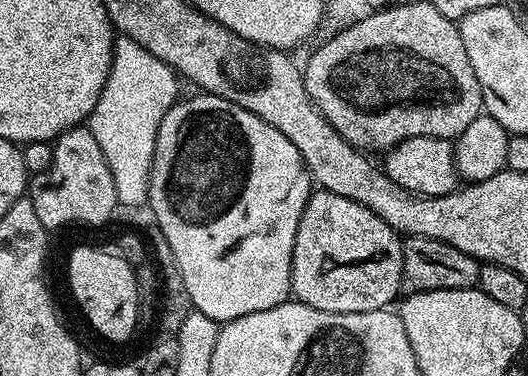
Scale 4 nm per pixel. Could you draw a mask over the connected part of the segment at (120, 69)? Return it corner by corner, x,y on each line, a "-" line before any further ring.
118,37
114,41
113,63
103,84
103,92
89,113
87,125
99,148
103,148
107,168
111,168
115,180
117,200
122,207
146,205
159,124
178,101
177,82
177,71
159,60
159,56
151,56
151,52
129,38

